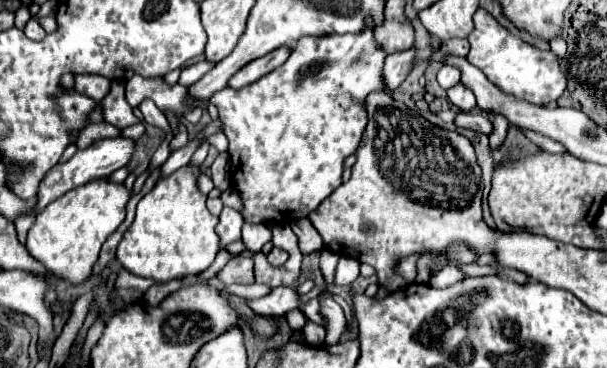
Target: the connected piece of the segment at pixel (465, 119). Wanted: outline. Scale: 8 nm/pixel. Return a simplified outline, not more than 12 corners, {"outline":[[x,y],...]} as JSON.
{"outline":[[455,114],[459,128],[489,134],[491,122],[485,114]]}

